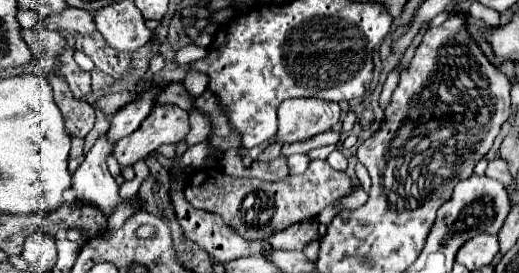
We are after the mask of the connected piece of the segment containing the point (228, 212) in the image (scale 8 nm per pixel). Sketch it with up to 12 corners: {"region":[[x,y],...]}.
{"region":[[312,161],[268,183],[196,171],[184,193],[246,241],[316,217],[352,179]]}

